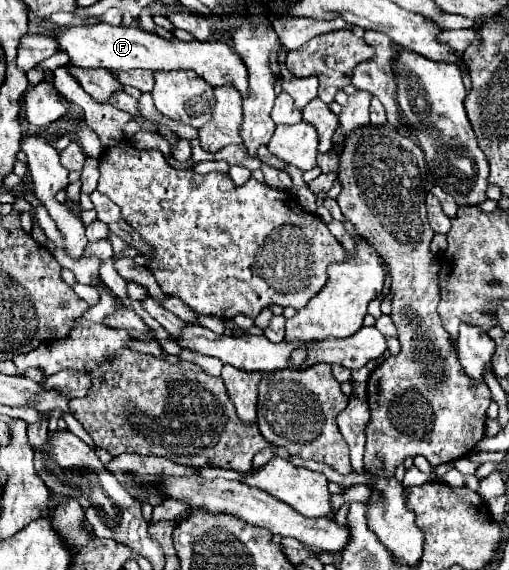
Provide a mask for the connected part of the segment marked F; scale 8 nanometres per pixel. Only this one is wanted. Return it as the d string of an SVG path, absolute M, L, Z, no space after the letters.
M106 23L86 25L86 27L62 27L58 35L60 51L70 55L70 61L78 67L104 67L108 71L130 71L130 69L190 69L212 87L234 85L246 99L248 73L242 65L242 57L234 53L232 47L220 41L180 41L176 37L164 39L154 33L146 33L140 27L112 27Z

